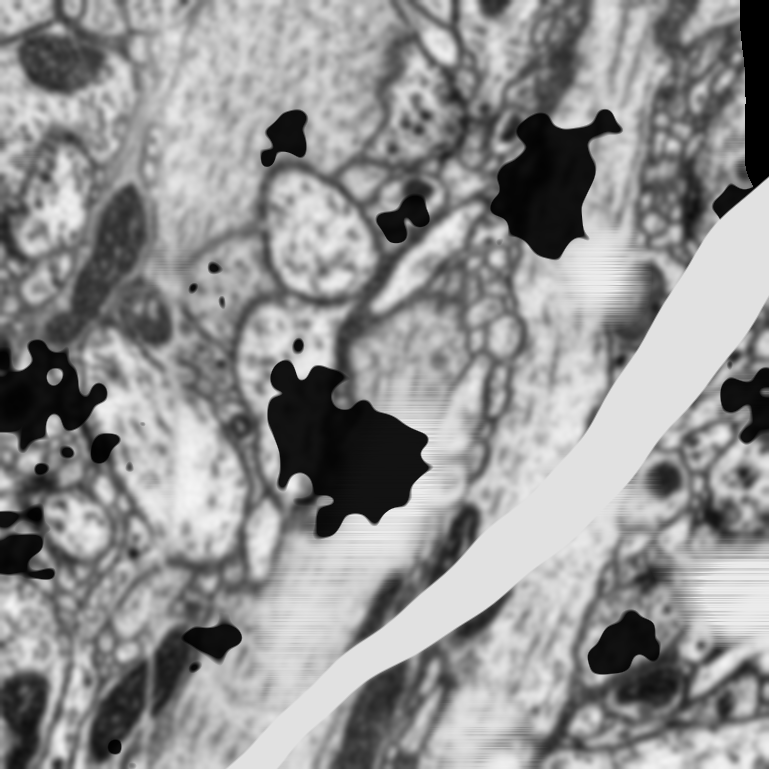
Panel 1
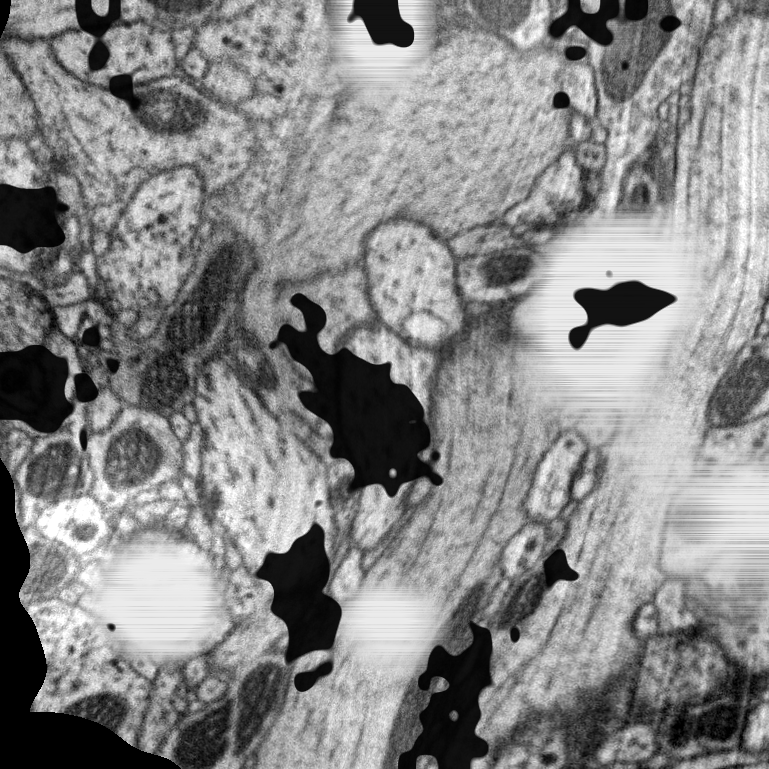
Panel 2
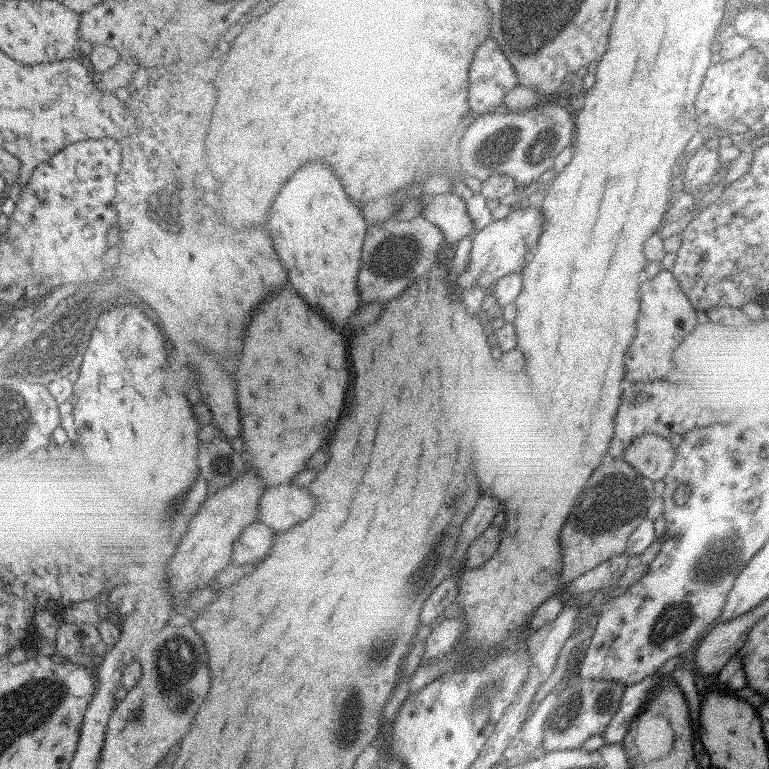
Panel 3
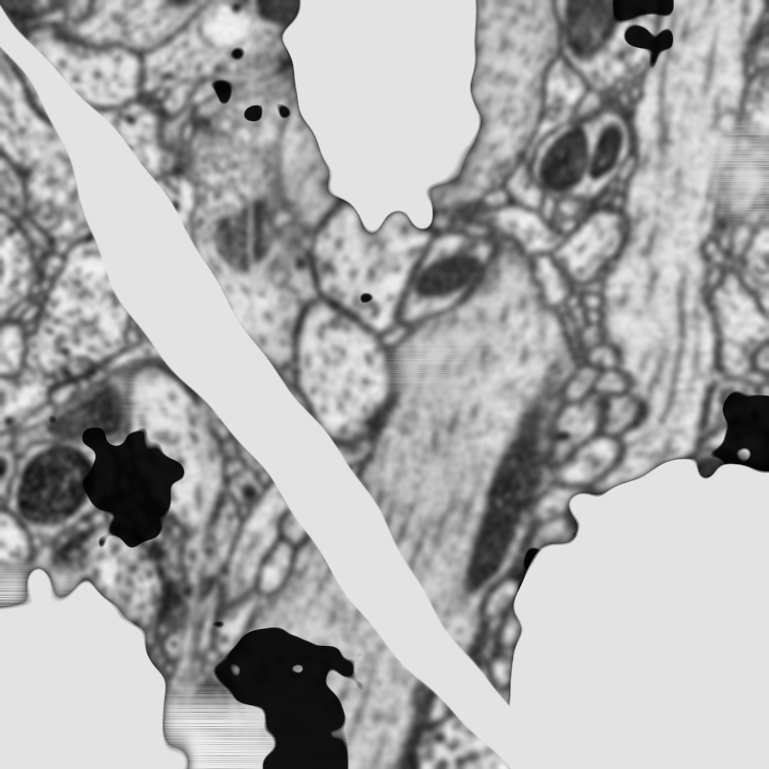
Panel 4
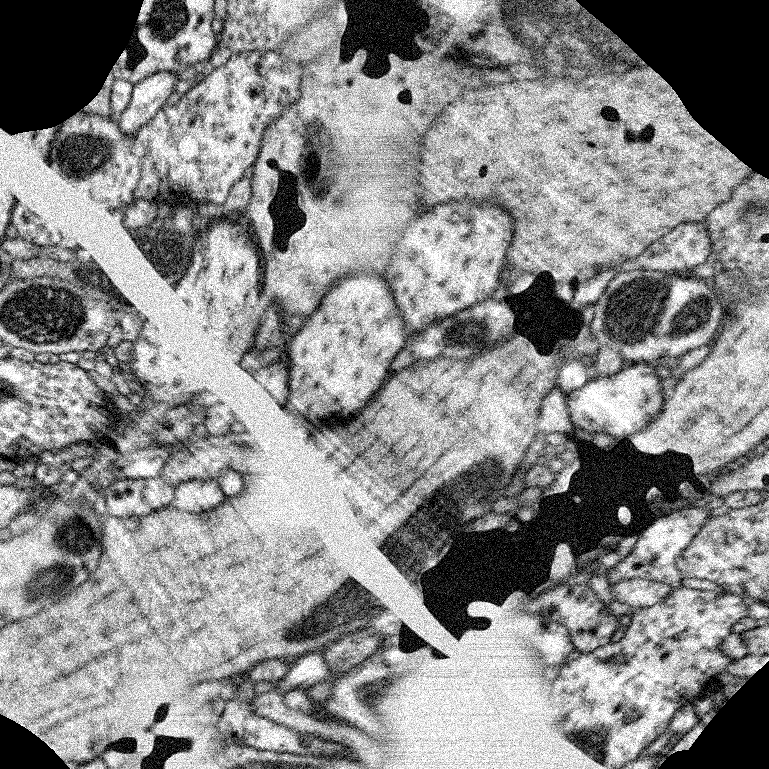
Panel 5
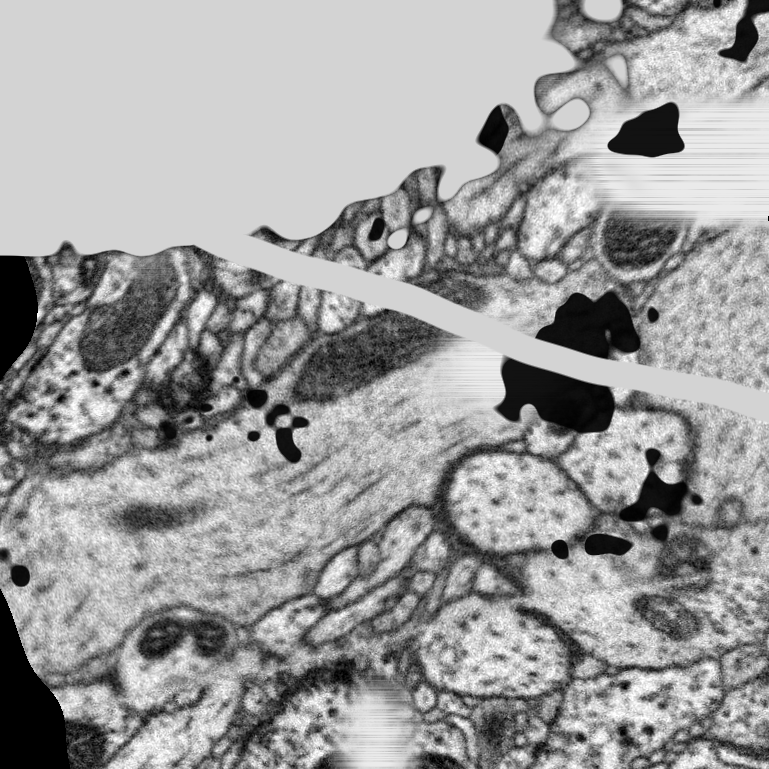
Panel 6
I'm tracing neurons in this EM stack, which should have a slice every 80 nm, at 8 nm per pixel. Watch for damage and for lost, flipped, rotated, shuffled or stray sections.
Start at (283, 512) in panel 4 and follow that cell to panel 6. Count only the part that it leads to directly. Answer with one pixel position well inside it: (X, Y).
(403, 533)

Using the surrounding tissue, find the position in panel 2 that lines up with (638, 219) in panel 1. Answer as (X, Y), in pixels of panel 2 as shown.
(764, 314)

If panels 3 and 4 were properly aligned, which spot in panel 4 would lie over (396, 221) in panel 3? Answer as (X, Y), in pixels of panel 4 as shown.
(469, 237)

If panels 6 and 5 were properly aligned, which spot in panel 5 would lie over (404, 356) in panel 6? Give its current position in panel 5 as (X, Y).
(431, 497)

